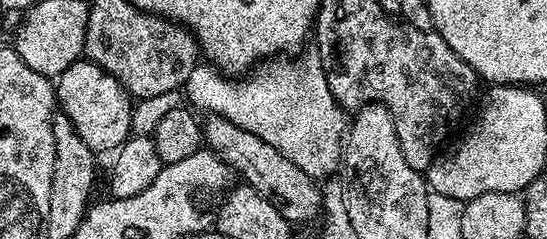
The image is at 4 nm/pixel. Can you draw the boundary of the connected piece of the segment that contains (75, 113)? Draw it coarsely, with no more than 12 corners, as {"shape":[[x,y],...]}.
{"shape":[[87,58],[56,77],[55,103],[94,153],[133,135],[134,100]]}

